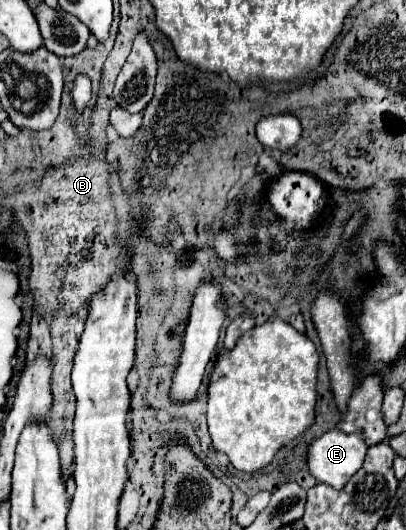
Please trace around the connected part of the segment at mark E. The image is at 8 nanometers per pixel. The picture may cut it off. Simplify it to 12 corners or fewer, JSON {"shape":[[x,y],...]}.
{"shape":[[331,430],[309,448],[309,472],[341,490],[363,466],[363,434]]}

